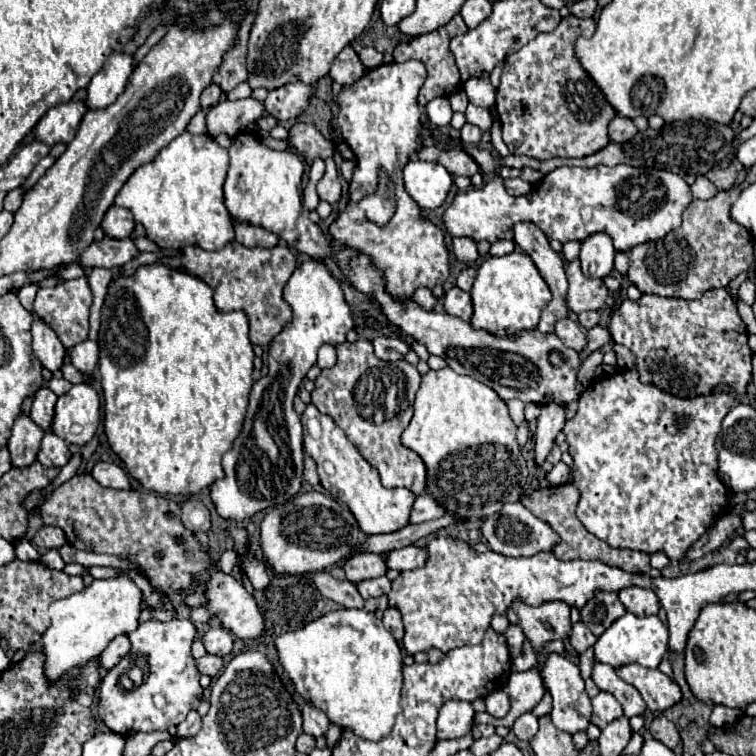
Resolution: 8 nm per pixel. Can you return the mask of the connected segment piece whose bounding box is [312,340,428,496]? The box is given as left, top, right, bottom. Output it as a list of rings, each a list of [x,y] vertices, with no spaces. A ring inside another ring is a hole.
[[[370,340],[338,344],[336,352],[336,366],[322,370],[316,378],[312,404],[334,418],[338,428],[344,430],[364,460],[378,470],[382,486],[408,488],[416,496],[424,494],[428,480],[426,466],[416,452],[400,444],[400,436],[412,420],[412,404],[420,386],[420,372],[406,360],[396,362],[396,368],[390,372],[390,362],[376,358]]]

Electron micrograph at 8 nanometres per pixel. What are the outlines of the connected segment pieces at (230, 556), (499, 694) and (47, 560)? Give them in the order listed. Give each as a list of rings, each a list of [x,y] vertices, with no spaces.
[[[226,550],[226,552],[222,554],[222,558],[220,558],[218,568],[220,568],[222,572],[226,572],[226,574],[232,574],[232,570],[234,570],[238,564],[240,564],[240,558],[234,554],[234,550]]]
[[[494,690],[494,694],[486,696],[486,712],[494,718],[504,718],[510,710],[510,700],[502,690]]]
[[[58,549],[49,550],[43,553],[40,561],[51,569],[62,570],[65,562],[59,554]]]

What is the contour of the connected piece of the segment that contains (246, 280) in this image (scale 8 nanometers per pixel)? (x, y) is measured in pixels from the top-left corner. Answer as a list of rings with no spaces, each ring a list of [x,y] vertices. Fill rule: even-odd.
[[[238,242],[226,244],[222,250],[202,250],[188,246],[178,258],[160,258],[160,262],[170,262],[170,266],[182,266],[186,272],[202,278],[206,284],[214,286],[214,304],[218,310],[244,310],[250,320],[250,342],[258,346],[268,346],[276,334],[292,322],[292,308],[282,298],[282,290],[298,268],[298,262],[288,246],[274,248],[246,248]]]

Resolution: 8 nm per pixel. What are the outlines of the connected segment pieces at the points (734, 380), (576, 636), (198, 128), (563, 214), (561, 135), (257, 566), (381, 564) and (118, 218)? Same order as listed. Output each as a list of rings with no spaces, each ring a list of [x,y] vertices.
[[[716,288],[706,292],[700,300],[662,298],[644,294],[640,300],[624,300],[610,320],[610,334],[616,344],[624,344],[636,354],[636,368],[642,382],[654,382],[658,388],[678,394],[708,394],[718,384],[728,384],[740,394],[746,392],[746,384],[752,382],[752,350],[748,350],[748,332],[738,316],[736,302],[728,294],[728,288]]]
[[[578,622],[574,628],[572,628],[572,634],[570,634],[570,646],[578,652],[578,654],[584,654],[586,648],[594,646],[596,642],[596,636],[590,632],[590,628],[582,622]]]
[[[200,110],[200,112],[190,120],[190,124],[188,124],[186,130],[192,132],[192,134],[206,134],[206,112]]]
[[[618,164],[614,168],[608,166],[596,166],[596,168],[576,168],[576,166],[560,166],[546,174],[542,180],[542,186],[536,186],[530,196],[514,198],[508,196],[504,188],[502,176],[494,176],[482,190],[466,190],[460,192],[452,206],[444,214],[444,224],[446,230],[452,236],[468,236],[474,238],[476,242],[488,240],[490,244],[498,240],[512,240],[512,226],[516,222],[534,222],[540,226],[548,238],[556,238],[560,242],[568,240],[578,240],[582,242],[594,232],[606,232],[614,240],[614,248],[628,252],[636,244],[644,244],[650,240],[664,238],[670,230],[680,226],[682,210],[692,202],[692,192],[690,186],[680,178],[678,174],[672,174],[668,170],[642,170],[626,164]]]
[[[568,16],[554,32],[538,34],[532,42],[510,54],[502,68],[500,88],[496,94],[496,112],[502,126],[502,138],[514,156],[530,156],[536,160],[550,158],[584,158],[610,144],[608,124],[616,116],[616,110],[606,100],[604,92],[582,68],[574,54],[574,42],[578,36],[592,36],[596,24],[592,18]]]
[[[246,558],[246,560],[242,560],[240,566],[244,566],[244,572],[246,572],[248,580],[252,582],[254,590],[264,590],[264,588],[268,586],[270,576],[268,576],[266,568],[264,568],[260,562],[256,562],[256,560],[252,560],[252,558]]]
[[[364,552],[364,554],[356,554],[356,556],[348,558],[344,564],[344,570],[346,570],[346,578],[356,584],[356,582],[366,580],[366,578],[384,576],[388,568],[386,568],[386,562],[382,556]]]
[[[114,204],[114,206],[110,206],[110,210],[106,212],[106,216],[102,220],[102,230],[110,238],[118,238],[118,240],[128,238],[134,230],[134,216],[130,214],[130,210]]]

